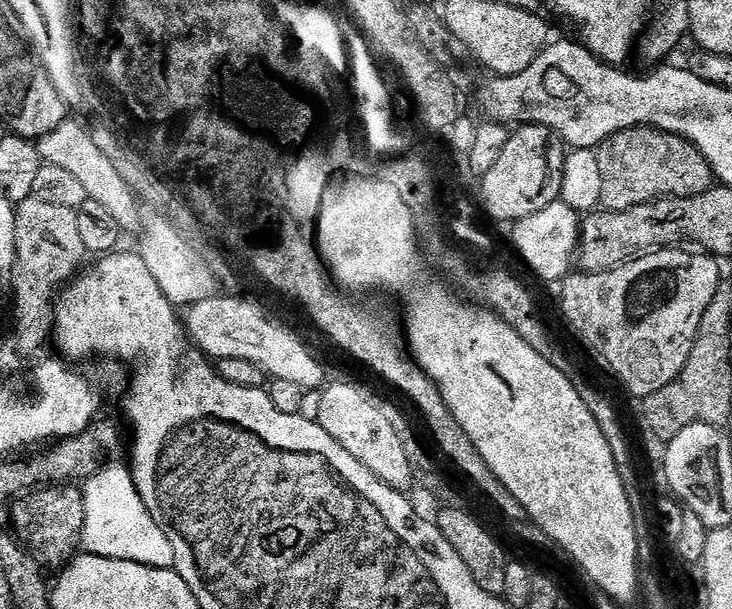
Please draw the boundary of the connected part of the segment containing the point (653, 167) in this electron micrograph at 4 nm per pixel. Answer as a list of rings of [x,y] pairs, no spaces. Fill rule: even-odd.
[[[634,127],[616,132],[601,142],[595,153],[602,174],[600,204],[610,212],[673,196],[697,196],[714,184],[712,168],[695,145],[656,128]]]

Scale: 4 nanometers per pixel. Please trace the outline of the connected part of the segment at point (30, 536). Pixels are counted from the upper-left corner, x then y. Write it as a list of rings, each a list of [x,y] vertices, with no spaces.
[[[71,483],[37,488],[11,505],[12,524],[21,544],[45,570],[60,570],[77,555],[84,538],[84,494]]]

